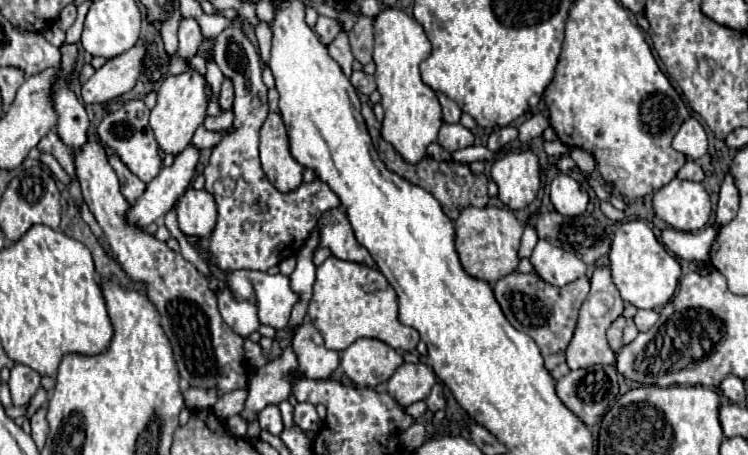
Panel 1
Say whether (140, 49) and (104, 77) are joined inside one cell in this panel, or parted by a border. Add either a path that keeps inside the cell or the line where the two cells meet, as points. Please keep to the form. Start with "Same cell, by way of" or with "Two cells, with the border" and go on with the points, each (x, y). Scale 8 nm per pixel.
Same cell, by way of (125, 66)

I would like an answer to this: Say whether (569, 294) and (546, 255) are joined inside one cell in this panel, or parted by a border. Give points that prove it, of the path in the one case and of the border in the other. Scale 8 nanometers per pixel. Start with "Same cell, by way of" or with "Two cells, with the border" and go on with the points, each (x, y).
Two cells, with the border (534, 271), (545, 282), (553, 286), (565, 286), (569, 282), (586, 277)

